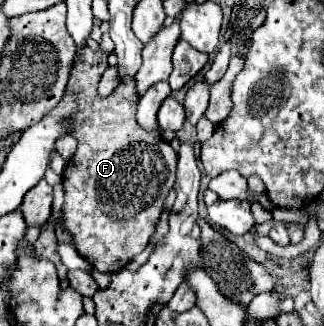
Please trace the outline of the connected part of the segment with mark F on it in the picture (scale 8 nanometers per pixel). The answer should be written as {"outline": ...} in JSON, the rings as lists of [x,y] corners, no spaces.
{"outline":[[[83,48],[73,60],[73,68],[67,80],[67,90],[75,92],[79,108],[71,116],[69,134],[79,142],[77,152],[69,160],[63,174],[65,204],[63,204],[63,224],[73,234],[77,252],[99,272],[119,272],[133,256],[145,250],[151,238],[151,224],[159,218],[165,198],[175,184],[177,154],[159,134],[143,130],[135,120],[135,80],[123,82],[115,88],[109,98],[97,98],[95,88],[99,74],[107,70],[109,52]]]}

